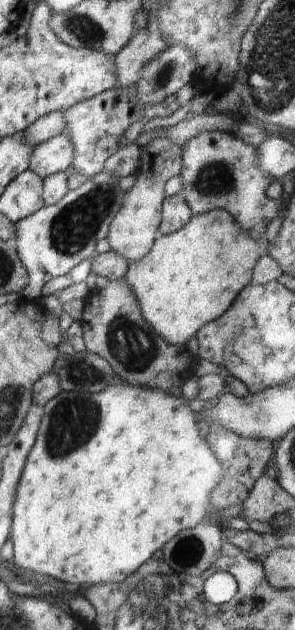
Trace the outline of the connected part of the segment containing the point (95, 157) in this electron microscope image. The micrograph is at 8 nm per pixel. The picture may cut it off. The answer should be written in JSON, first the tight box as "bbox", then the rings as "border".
{"bbox":[65,86,145,178],"border":[[[119,86],[96,95],[88,100],[80,101],[65,111],[67,135],[74,143],[74,160],[71,170],[84,173],[92,178],[104,171],[106,159],[119,149],[123,133],[133,121],[139,121],[145,106],[138,98],[138,87]]]}

